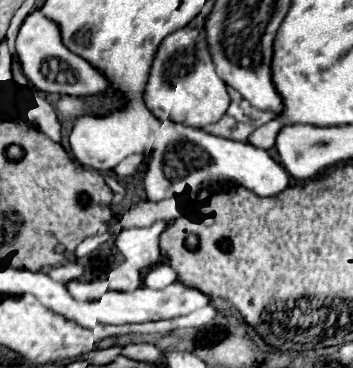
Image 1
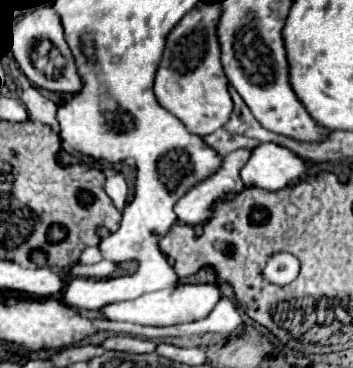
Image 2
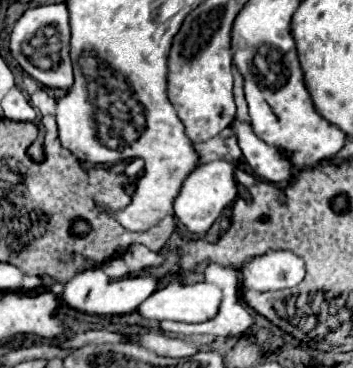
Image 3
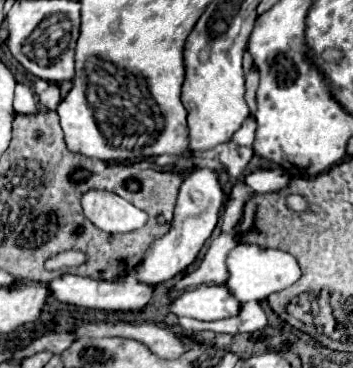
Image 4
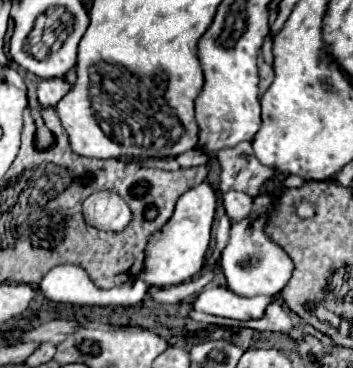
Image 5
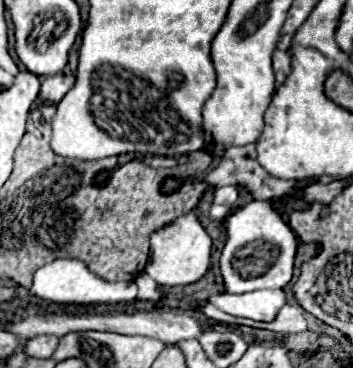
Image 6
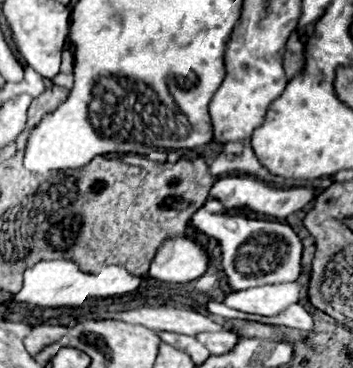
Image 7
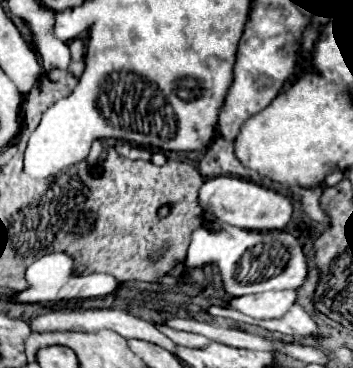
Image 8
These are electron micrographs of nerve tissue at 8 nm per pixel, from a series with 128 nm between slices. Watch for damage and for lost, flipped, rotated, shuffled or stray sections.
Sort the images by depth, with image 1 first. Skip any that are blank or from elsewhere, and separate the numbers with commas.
1, 2, 3, 4, 5, 6, 7, 8

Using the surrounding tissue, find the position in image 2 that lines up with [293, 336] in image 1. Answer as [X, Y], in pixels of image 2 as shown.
[291, 340]

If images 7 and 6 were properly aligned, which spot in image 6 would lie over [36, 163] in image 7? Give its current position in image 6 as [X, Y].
[39, 159]

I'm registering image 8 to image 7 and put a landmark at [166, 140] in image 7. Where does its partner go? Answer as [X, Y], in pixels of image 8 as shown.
[163, 144]

